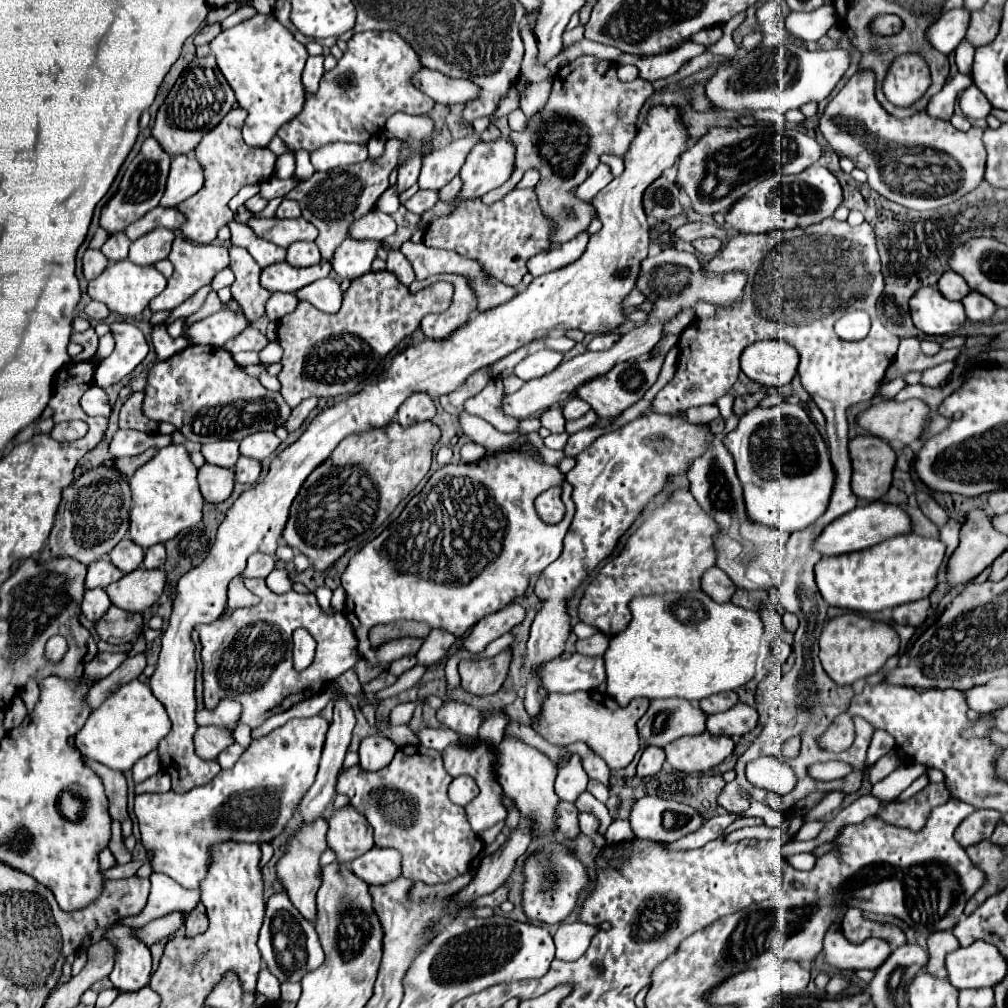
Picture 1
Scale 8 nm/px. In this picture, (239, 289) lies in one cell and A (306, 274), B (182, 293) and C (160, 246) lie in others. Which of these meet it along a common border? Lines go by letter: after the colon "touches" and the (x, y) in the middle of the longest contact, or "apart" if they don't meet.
A: touches (261, 284)
B: touches (229, 255)
C: apart

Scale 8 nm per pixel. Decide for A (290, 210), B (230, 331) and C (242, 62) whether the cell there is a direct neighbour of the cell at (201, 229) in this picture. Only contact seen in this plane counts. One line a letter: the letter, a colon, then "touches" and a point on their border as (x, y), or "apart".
A: apart
B: apart
C: touches (241, 131)

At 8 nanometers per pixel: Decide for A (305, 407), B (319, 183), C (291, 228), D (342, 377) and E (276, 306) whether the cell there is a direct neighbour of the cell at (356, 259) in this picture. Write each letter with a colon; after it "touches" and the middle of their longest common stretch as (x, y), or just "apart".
A: apart
B: touches (338, 247)
C: apart
D: touches (361, 274)
E: apart

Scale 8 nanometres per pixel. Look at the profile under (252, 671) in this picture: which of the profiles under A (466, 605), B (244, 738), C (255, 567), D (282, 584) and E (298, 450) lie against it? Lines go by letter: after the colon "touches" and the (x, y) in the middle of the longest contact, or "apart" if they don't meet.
A: touches (352, 628)
B: touches (246, 724)
C: touches (254, 577)
D: touches (273, 590)
E: touches (208, 623)

